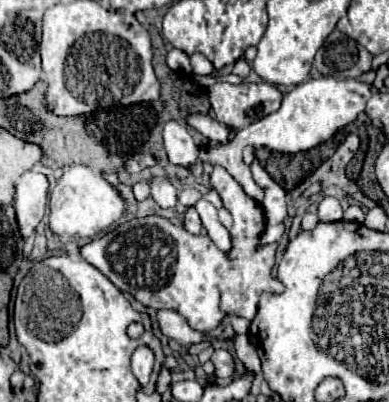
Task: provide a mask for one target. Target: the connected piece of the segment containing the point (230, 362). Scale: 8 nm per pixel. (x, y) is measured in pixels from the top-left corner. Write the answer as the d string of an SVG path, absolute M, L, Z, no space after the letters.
M214 350L212 362L216 366L216 378L230 378L234 374L234 358L228 350Z

